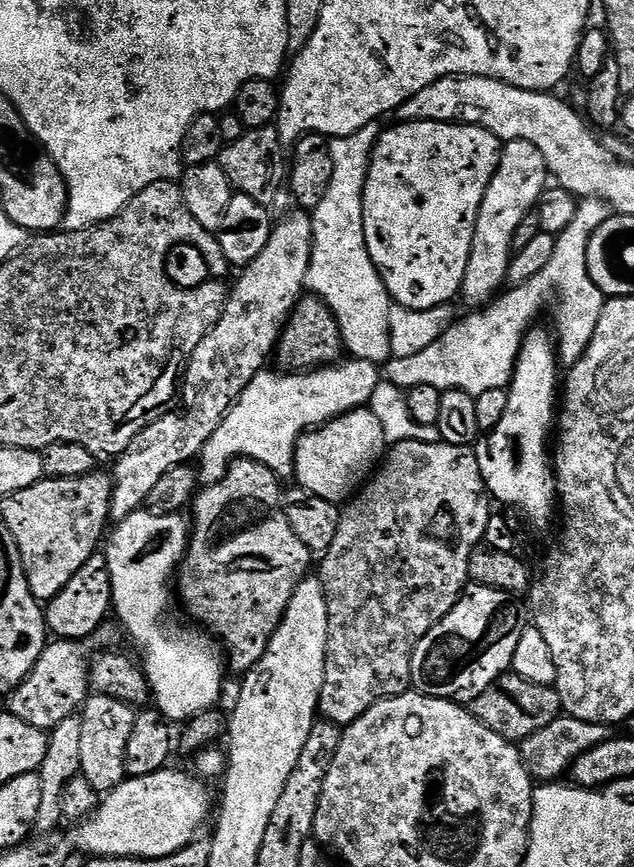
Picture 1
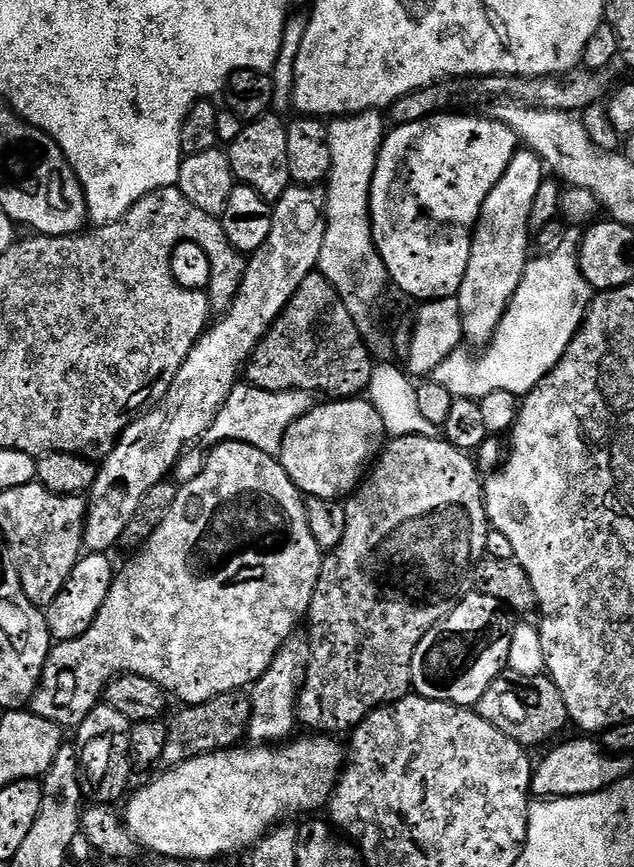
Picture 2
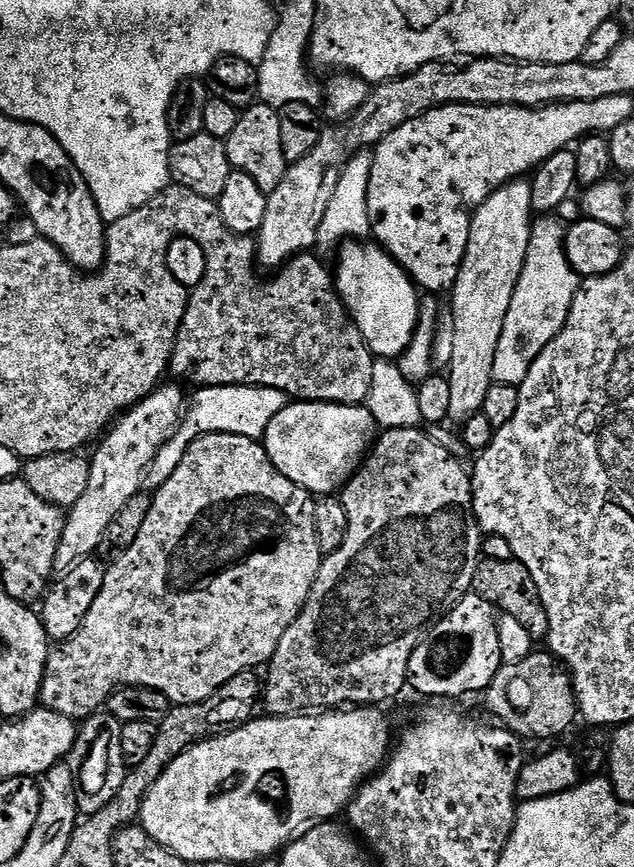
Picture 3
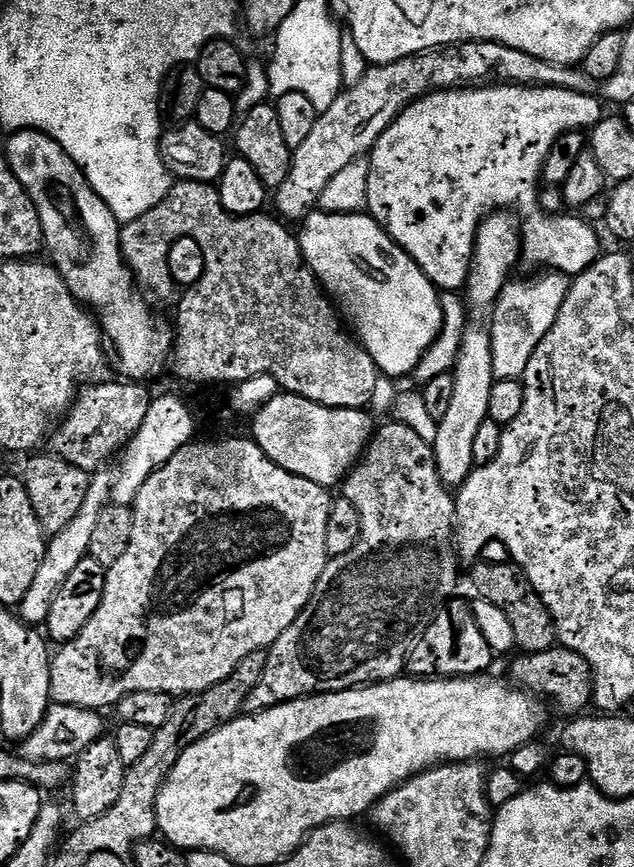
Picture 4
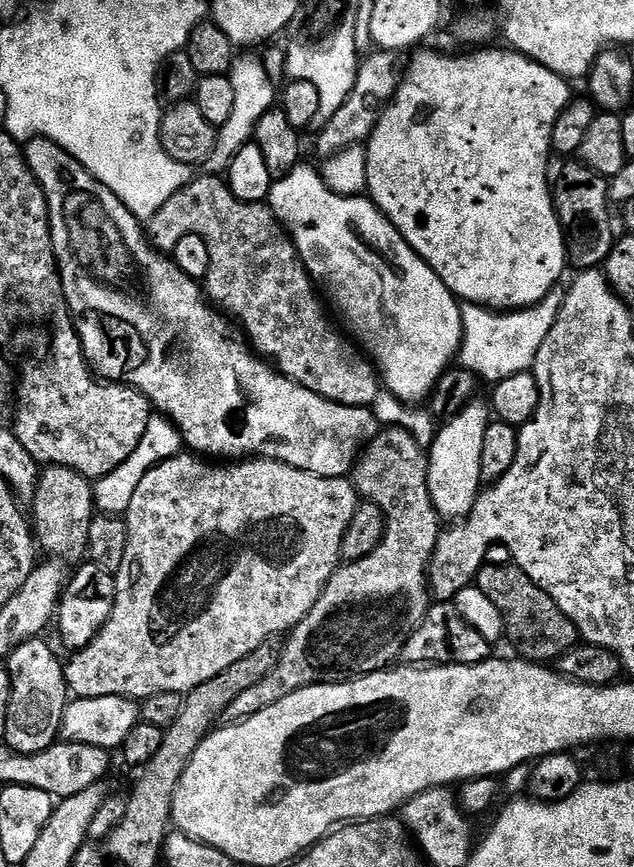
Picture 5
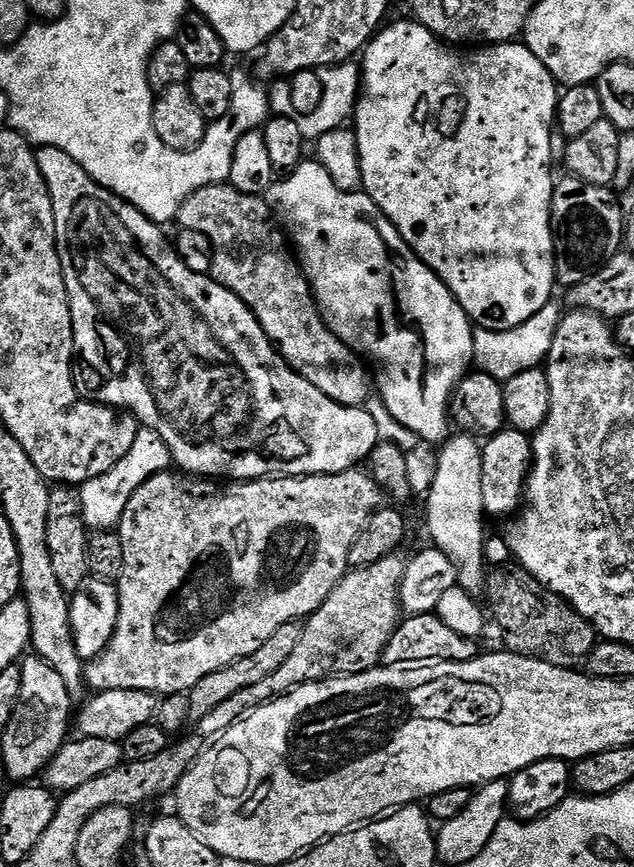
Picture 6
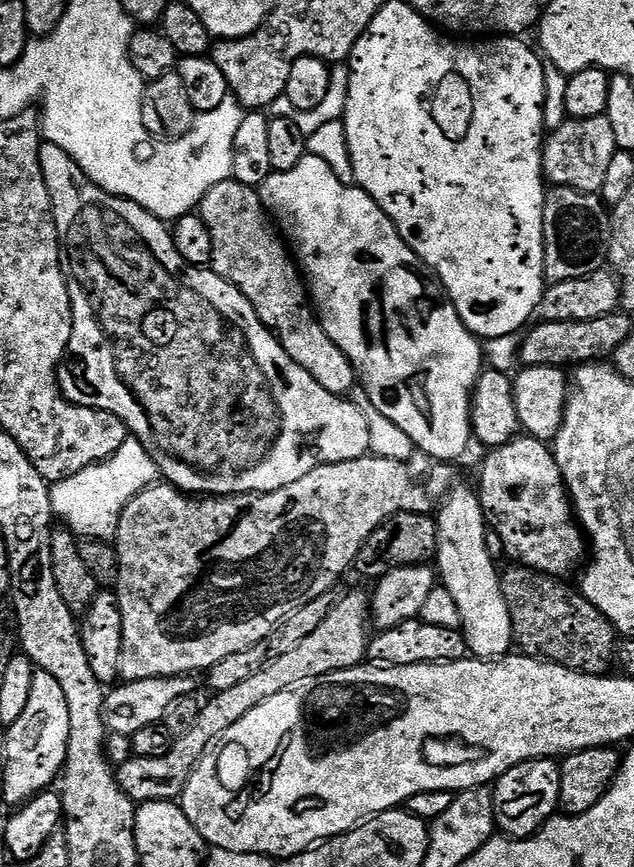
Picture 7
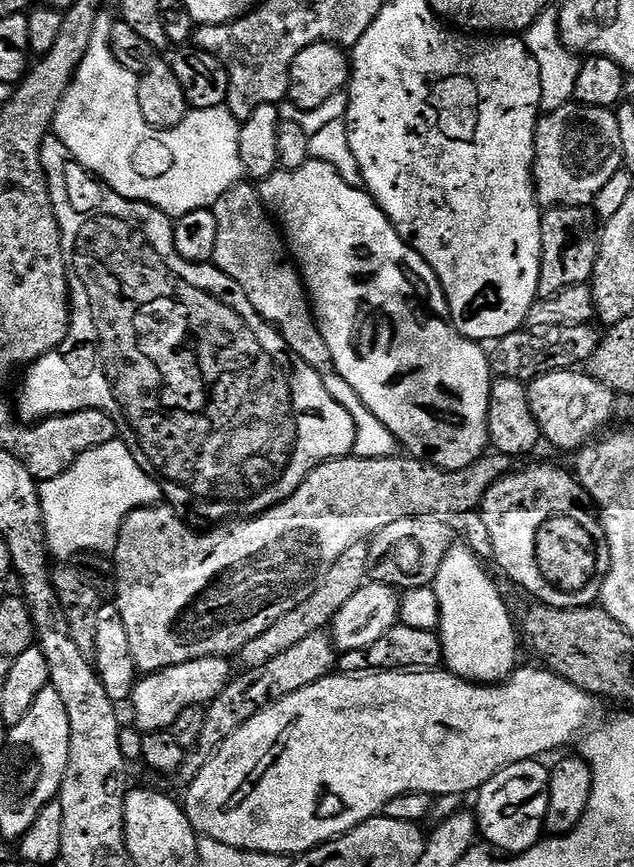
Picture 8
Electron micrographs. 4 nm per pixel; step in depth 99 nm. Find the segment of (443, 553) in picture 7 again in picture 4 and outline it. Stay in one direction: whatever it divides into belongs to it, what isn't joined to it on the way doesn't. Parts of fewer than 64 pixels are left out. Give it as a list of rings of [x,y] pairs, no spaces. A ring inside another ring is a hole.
[[[496,212],[486,216],[480,223],[480,229],[476,232],[476,246],[472,251],[472,269],[468,272],[466,293],[468,292],[468,304],[472,307],[472,321],[460,340],[460,349],[456,352],[456,368],[454,367],[454,399],[450,401],[450,407],[446,418],[438,422],[438,438],[434,445],[436,450],[436,465],[444,484],[459,486],[468,480],[474,465],[474,438],[482,427],[482,422],[488,419],[490,410],[490,390],[494,383],[494,358],[492,357],[492,333],[490,331],[490,309],[502,294],[502,290],[510,283],[512,271],[522,260],[522,228],[512,217],[512,214]]]

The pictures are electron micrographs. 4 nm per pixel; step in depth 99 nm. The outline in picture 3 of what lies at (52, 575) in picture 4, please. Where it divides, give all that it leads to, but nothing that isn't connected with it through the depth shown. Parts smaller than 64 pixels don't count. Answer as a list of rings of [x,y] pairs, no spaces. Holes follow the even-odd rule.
[[[179,383],[167,384],[123,413],[95,445],[96,453],[90,456],[90,482],[86,486],[86,494],[78,498],[64,522],[62,542],[58,544],[56,555],[57,573],[69,572],[75,564],[89,559],[99,549],[110,522],[114,522],[114,518],[118,518],[118,510],[122,510],[122,506],[126,506],[126,502],[145,487],[146,474],[150,472],[155,456],[180,427],[186,413],[184,392]]]

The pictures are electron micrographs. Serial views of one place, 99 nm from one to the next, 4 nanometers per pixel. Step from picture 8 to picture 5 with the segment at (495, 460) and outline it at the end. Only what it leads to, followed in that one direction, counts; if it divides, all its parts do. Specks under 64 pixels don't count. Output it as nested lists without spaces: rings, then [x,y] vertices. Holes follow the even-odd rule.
[[[196,454],[187,455],[171,456],[169,460],[154,465],[146,474],[146,478],[138,482],[134,498],[130,498],[130,506],[126,513],[128,522],[126,558],[122,558],[122,566],[114,573],[116,578],[114,610],[106,626],[102,626],[98,638],[94,638],[90,646],[71,653],[67,657],[69,660],[64,664],[64,680],[68,683],[69,693],[73,697],[126,696],[142,702],[147,696],[163,692],[190,693],[198,686],[202,686],[202,682],[210,682],[210,678],[222,674],[226,666],[234,666],[238,658],[246,658],[246,654],[262,646],[262,642],[283,637],[298,627],[302,618],[310,614],[314,602],[318,602],[322,590],[328,585],[337,568],[341,567],[342,538],[346,534],[346,526],[350,526],[350,518],[354,518],[358,503],[356,486],[351,479],[343,476],[311,476],[306,470],[298,470],[277,460],[244,458],[239,462],[212,463]]]

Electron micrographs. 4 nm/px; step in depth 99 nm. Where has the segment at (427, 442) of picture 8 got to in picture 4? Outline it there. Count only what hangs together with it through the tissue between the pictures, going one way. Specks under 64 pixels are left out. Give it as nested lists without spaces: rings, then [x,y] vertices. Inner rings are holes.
[[[313,210],[304,217],[302,227],[304,229],[298,232],[298,239],[304,261],[316,275],[320,287],[334,301],[339,315],[350,325],[355,339],[363,344],[385,377],[410,375],[423,362],[424,355],[431,350],[432,343],[444,328],[441,293],[432,279],[416,265],[410,254],[406,254],[406,250],[402,250],[402,246],[392,241],[383,223],[371,214]]]

